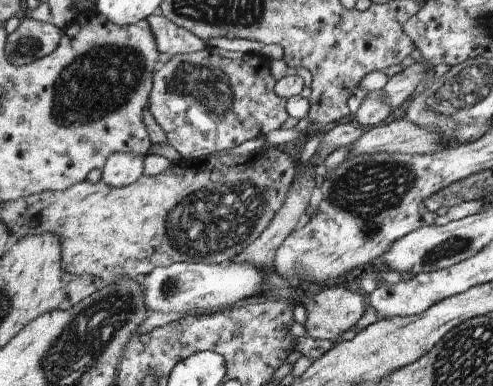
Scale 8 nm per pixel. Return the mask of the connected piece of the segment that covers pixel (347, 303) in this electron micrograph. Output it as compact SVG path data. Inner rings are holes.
M324 288L312 296L306 304L304 330L306 337L333 342L342 332L353 328L365 312L367 300L364 294L356 294L344 288Z

